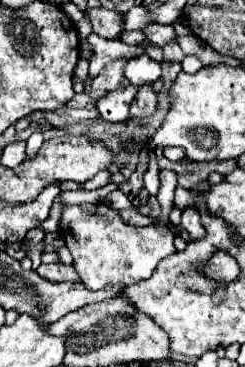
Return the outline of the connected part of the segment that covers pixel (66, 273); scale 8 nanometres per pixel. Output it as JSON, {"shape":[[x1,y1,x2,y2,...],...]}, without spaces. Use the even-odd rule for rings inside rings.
{"shape":[[53,263,53,265,39,265,37,273,53,283,61,283,61,281,79,281,79,275,75,273,75,269,71,265,61,265,61,263]]}

